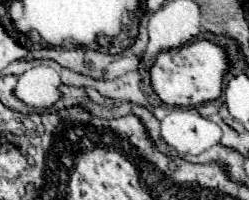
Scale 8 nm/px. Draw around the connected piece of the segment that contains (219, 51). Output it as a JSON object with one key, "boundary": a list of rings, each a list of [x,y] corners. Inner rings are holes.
{"boundary":[[[199,39],[195,43],[163,51],[151,67],[151,83],[161,101],[177,107],[195,107],[205,101],[213,101],[221,95],[223,75],[231,69],[229,53],[225,47]]]}

